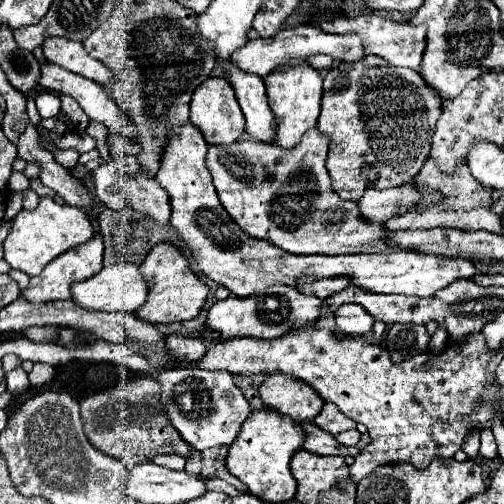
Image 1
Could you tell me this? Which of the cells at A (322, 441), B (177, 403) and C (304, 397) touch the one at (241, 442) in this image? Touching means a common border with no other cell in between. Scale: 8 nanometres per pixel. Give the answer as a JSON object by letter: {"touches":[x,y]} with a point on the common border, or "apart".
{"A":{"touches":[305,434]},"B":{"touches":[241,428]},"C":{"touches":[284,414]}}

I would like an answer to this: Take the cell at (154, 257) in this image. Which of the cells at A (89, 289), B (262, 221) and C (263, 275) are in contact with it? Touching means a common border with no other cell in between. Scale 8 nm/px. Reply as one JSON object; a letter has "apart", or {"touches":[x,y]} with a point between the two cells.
{"A":{"touches":[148,288]},"B":"apart","C":{"touches":[192,266]}}

